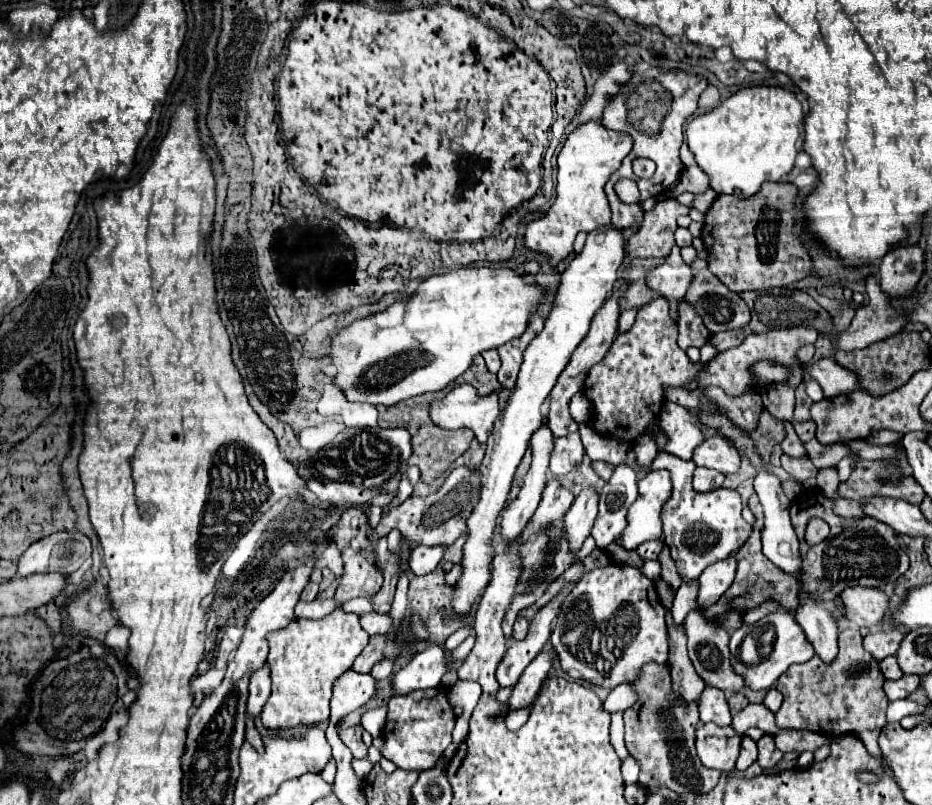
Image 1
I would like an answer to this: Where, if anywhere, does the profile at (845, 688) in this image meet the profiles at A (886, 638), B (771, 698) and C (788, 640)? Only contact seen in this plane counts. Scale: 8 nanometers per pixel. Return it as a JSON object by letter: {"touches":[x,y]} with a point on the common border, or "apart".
{"A":{"touches":[868,652]},"B":{"touches":[782,698]},"C":{"touches":[790,666]}}

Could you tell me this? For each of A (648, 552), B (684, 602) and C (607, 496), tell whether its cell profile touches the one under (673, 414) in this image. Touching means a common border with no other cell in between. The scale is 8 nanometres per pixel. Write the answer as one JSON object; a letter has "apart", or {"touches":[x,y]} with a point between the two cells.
{"A":"apart","B":"apart","C":"apart"}

